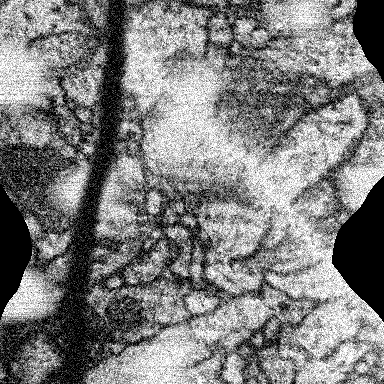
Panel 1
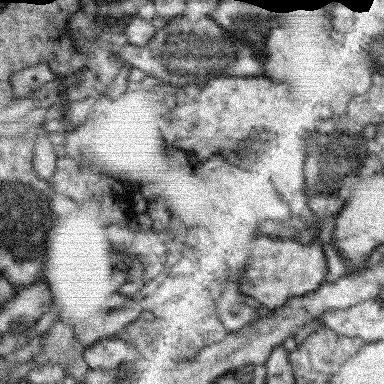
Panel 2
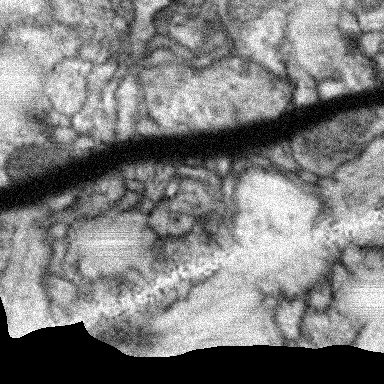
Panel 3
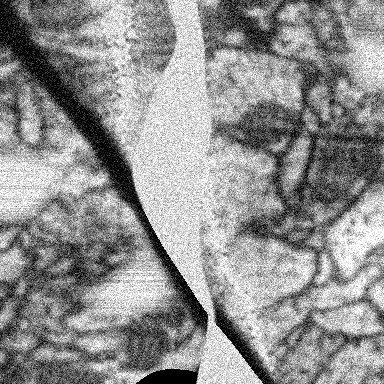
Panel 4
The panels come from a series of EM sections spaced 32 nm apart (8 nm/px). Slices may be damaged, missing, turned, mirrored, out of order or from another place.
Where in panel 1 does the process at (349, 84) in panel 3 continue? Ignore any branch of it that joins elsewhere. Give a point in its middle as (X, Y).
(260, 9)

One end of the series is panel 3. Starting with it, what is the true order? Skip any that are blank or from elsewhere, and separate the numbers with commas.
3, 1, 4, 2

